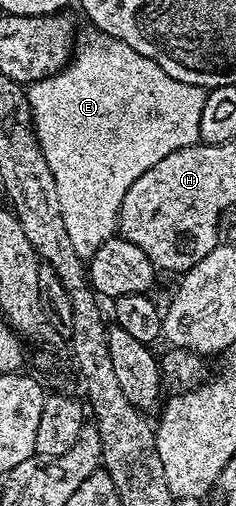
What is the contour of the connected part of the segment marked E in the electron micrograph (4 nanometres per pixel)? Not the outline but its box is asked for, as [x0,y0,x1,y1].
[26,30,207,258]

